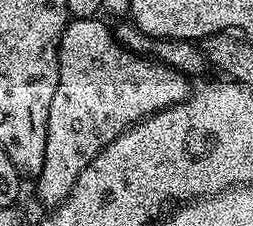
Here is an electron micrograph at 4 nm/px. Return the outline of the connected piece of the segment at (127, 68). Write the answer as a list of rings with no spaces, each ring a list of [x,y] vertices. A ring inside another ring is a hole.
[[[101,17],[70,18],[57,50],[59,85],[55,85],[55,97],[51,97],[51,109],[47,113],[47,153],[43,169],[35,176],[37,195],[49,209],[69,196],[79,173],[115,137],[140,119],[172,103],[181,103],[191,90],[190,80],[183,72],[129,51],[117,42],[104,21]]]

